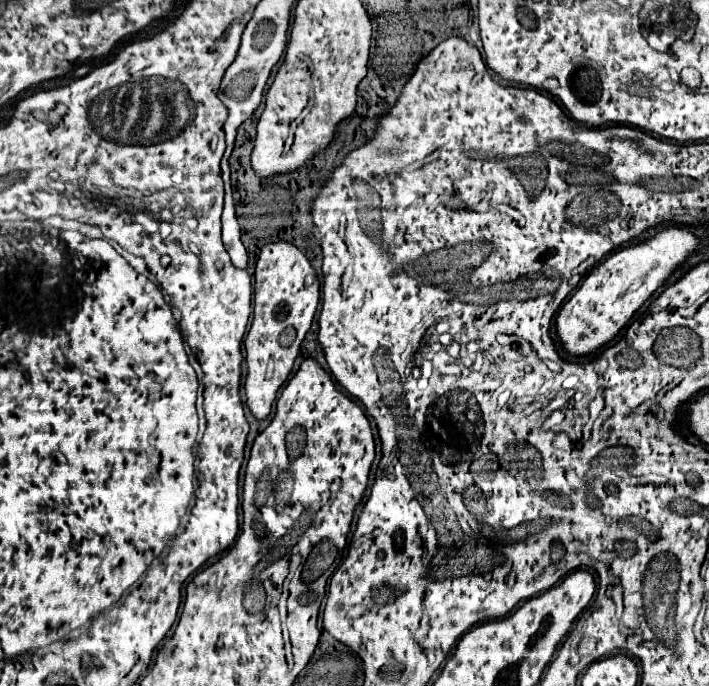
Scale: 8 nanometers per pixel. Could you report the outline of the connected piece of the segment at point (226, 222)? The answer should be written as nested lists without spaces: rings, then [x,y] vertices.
[[[227,180],[225,186],[225,208],[223,208],[223,244],[231,256],[231,262],[237,268],[247,268],[249,264],[249,256],[247,250],[241,242],[241,232],[239,232],[239,224],[237,224],[237,216],[235,216],[235,202],[231,196],[231,180]]]

